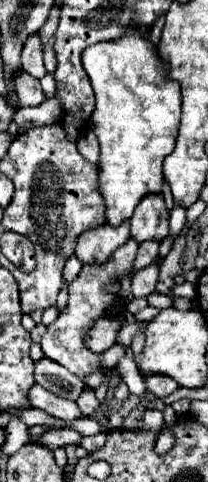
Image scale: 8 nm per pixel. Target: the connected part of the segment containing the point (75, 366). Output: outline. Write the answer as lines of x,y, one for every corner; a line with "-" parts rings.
129,238
123,246
119,246
111,254
111,258
107,262
103,262
103,264
99,264
99,262
83,264
79,276
69,284
69,302
67,302
67,306
59,312
57,320
47,326
47,332
41,338
43,354
47,358
55,360
55,362
61,362
69,372
73,372
81,380
85,380
93,372
105,372
105,368
99,362
101,354
91,352
85,346
85,336
89,334
89,330
93,328
93,324
101,316
105,316
111,308
119,306
121,296
109,292
109,286
121,284
123,276
133,274
133,262
135,262
135,256
137,256
137,248
139,248
139,242
135,238

